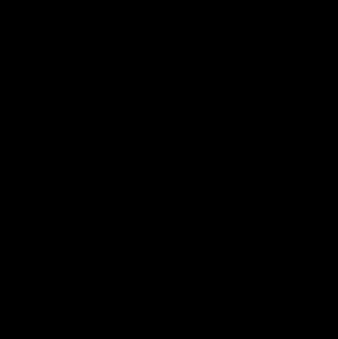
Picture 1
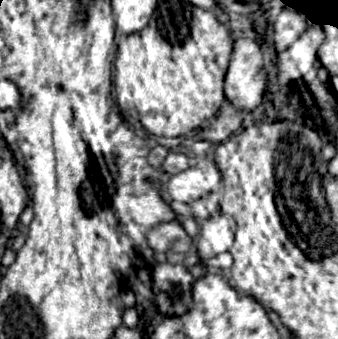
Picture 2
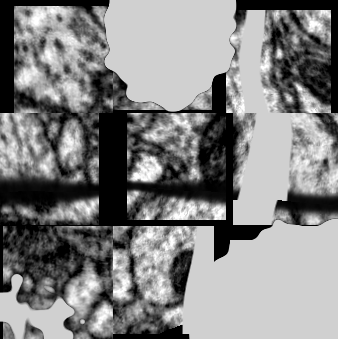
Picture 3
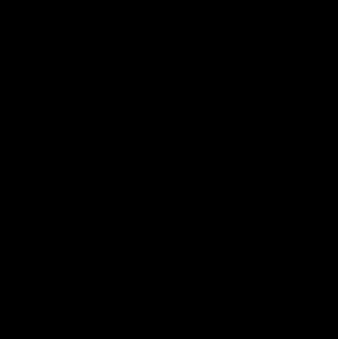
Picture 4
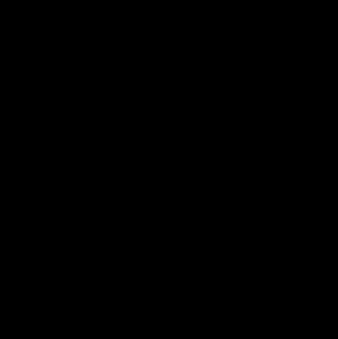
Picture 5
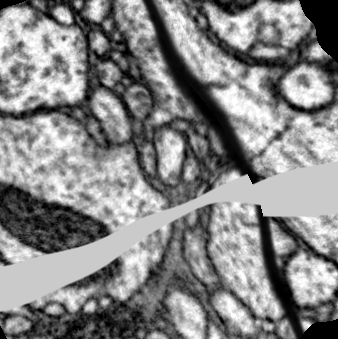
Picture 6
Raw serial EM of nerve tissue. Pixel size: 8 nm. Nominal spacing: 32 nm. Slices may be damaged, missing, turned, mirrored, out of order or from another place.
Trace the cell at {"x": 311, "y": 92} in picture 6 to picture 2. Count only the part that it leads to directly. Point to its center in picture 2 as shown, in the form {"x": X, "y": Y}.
{"x": 0, "y": 95}

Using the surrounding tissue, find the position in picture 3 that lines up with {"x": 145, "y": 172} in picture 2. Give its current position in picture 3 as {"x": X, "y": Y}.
{"x": 183, "y": 174}

